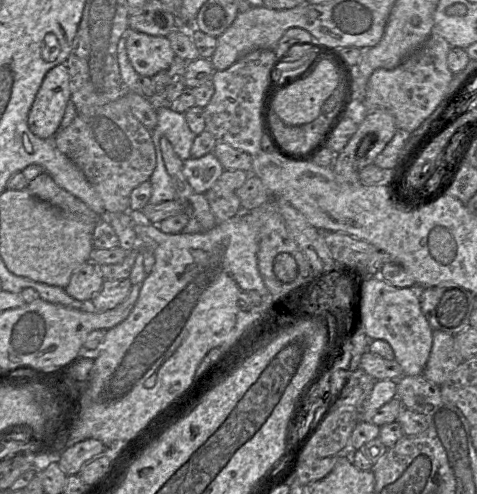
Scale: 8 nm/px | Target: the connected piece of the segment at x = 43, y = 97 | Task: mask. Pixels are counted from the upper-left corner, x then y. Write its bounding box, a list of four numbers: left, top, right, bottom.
[28,63,71,139]

